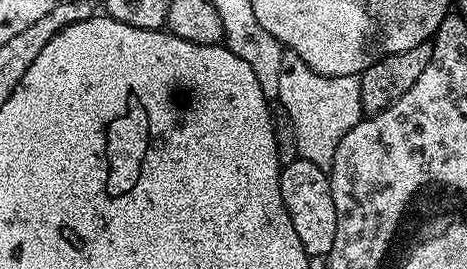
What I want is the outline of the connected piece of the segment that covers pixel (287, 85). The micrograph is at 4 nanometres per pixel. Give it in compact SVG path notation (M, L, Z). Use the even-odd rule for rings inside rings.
M285 50L279 71L279 95L295 128L297 156L323 170L334 161L335 151L343 135L362 120L360 76L321 76L311 71L295 52Z

